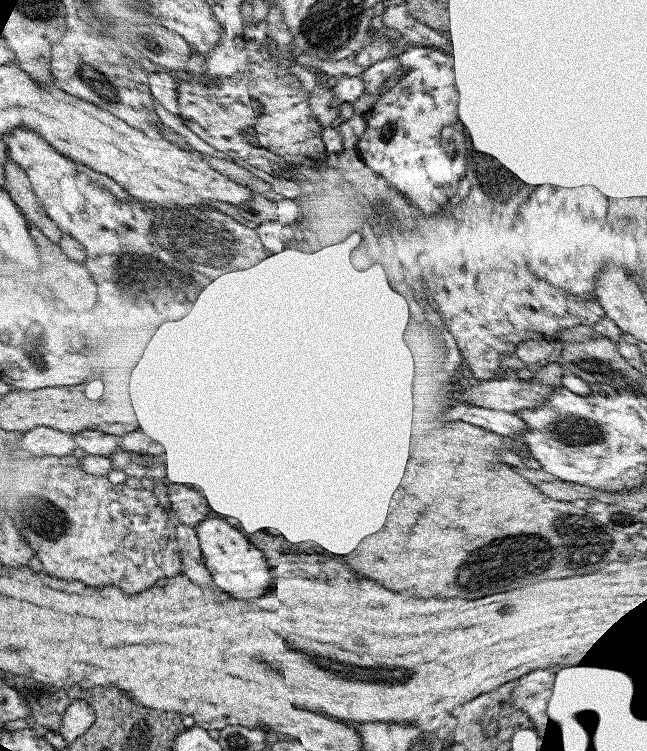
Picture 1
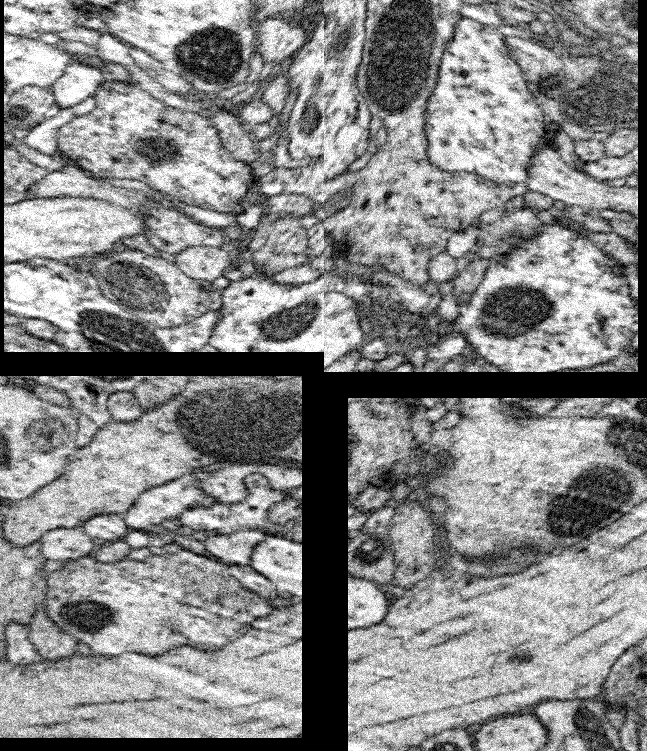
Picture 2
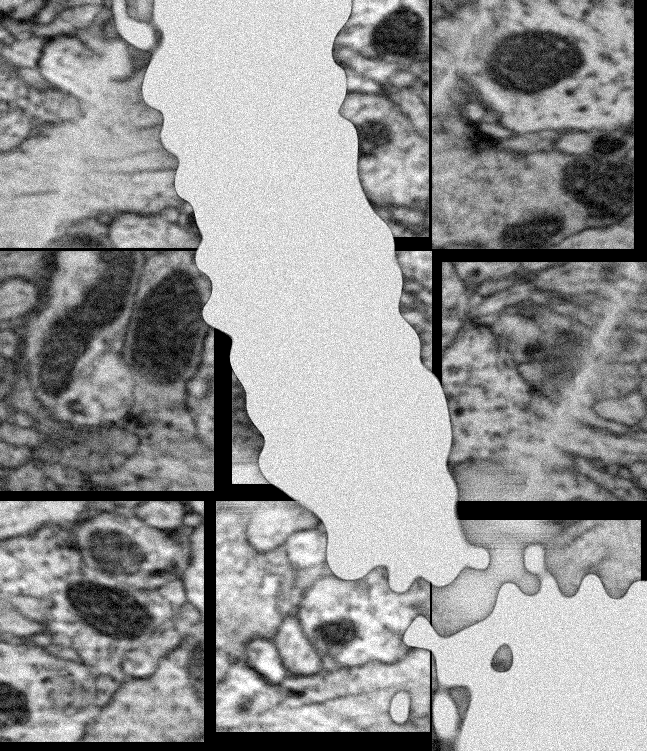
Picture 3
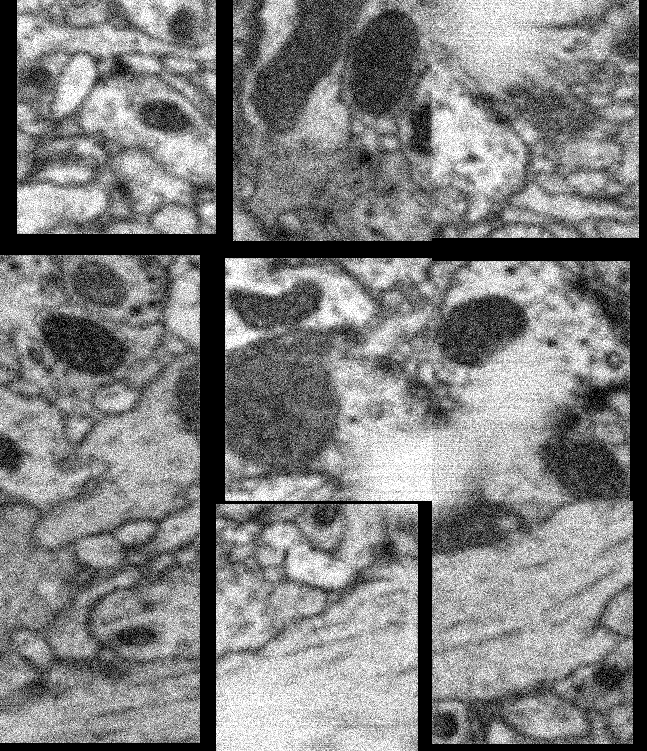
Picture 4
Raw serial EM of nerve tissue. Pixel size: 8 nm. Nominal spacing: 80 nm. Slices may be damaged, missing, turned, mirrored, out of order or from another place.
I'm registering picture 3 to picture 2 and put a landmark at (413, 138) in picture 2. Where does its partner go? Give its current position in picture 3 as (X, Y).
(187, 416)

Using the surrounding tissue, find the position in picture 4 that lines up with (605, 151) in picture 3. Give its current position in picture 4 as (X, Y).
(570, 424)

